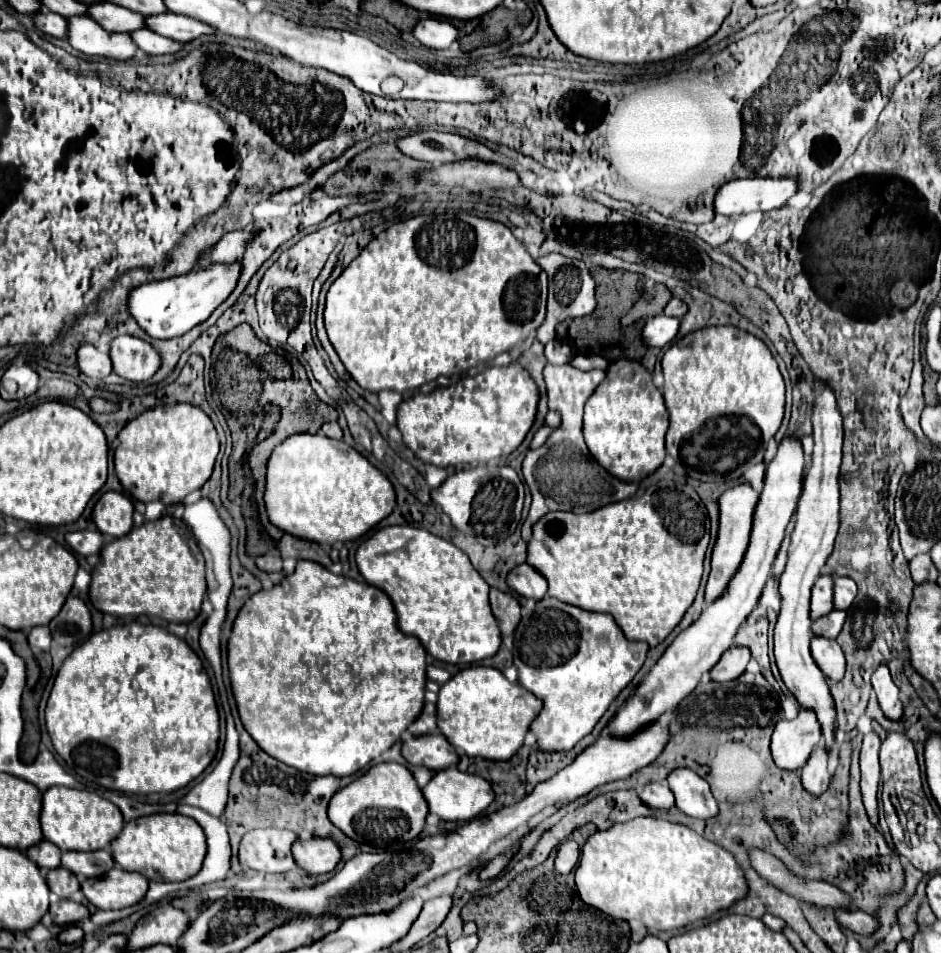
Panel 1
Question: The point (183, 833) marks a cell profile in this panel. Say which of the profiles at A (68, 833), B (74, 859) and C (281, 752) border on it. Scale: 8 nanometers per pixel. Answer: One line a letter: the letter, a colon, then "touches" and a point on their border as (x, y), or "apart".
A: touches (117, 835)
B: touches (112, 855)
C: apart

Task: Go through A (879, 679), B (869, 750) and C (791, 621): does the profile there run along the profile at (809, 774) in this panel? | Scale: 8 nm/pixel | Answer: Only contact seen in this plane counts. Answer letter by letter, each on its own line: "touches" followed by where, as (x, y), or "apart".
A: apart
B: apart
C: touches (825, 749)

